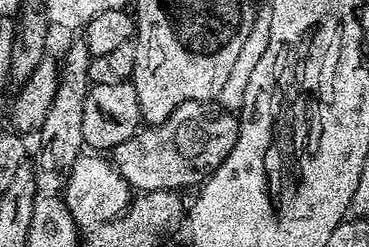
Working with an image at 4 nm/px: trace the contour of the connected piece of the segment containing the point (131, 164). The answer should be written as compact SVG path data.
M187 102L178 108L164 122L157 122L147 128L137 130L130 140L118 144L110 152L110 161L116 171L128 181L129 187L136 192L150 190L183 191L186 186L199 187L204 179L212 175L230 156L234 144L240 135L240 120L233 111L212 102Z

